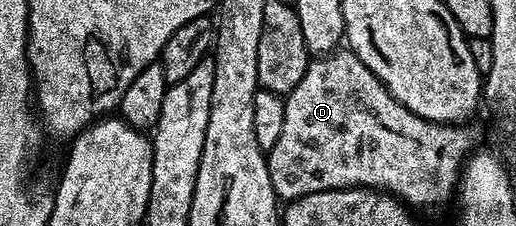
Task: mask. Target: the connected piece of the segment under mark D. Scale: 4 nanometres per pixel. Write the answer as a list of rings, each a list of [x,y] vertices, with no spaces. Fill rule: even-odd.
[[[339,47],[332,53],[319,56],[307,64],[304,71],[304,79],[296,83],[292,92],[285,94],[284,100],[284,131],[280,131],[280,139],[276,139],[276,147],[272,147],[266,153],[266,162],[268,163],[268,175],[272,179],[274,194],[283,202],[289,203],[295,201],[297,197],[312,195],[313,193],[323,193],[329,189],[372,189],[390,194],[391,197],[401,199],[407,206],[414,205],[442,205],[446,200],[455,196],[462,172],[462,166],[466,163],[466,158],[471,152],[470,133],[461,124],[441,125],[435,121],[425,121],[423,117],[418,117],[412,111],[408,111],[402,104],[392,96],[386,88],[360,63],[360,59],[353,53],[349,47]]]

